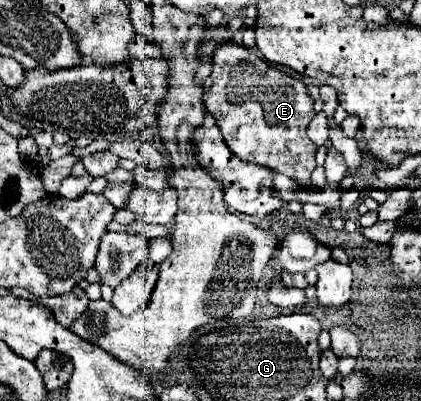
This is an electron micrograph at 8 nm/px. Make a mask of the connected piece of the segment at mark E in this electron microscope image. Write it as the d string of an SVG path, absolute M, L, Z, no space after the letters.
M223 40L213 54L213 72L203 84L203 100L237 158L267 164L299 184L309 184L317 146L307 138L305 128L315 112L307 86L301 80L269 66L255 50Z

